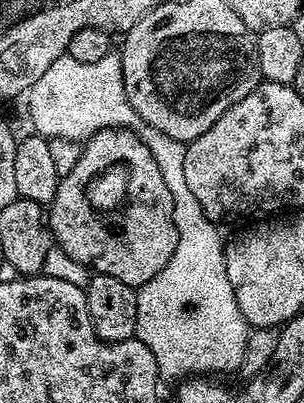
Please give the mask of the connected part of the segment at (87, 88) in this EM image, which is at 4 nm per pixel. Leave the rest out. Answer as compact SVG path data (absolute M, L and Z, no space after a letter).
M110 50L98 62L78 62L71 54L59 56L50 70L27 93L28 116L45 138L70 138L81 142L101 128L129 128L136 112L126 96L119 51Z

